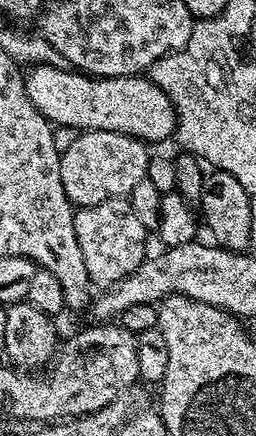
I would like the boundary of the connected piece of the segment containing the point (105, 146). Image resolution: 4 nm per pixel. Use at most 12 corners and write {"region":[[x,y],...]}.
{"region":[[80,131],[60,154],[62,187],[85,209],[127,198],[149,146]]}

